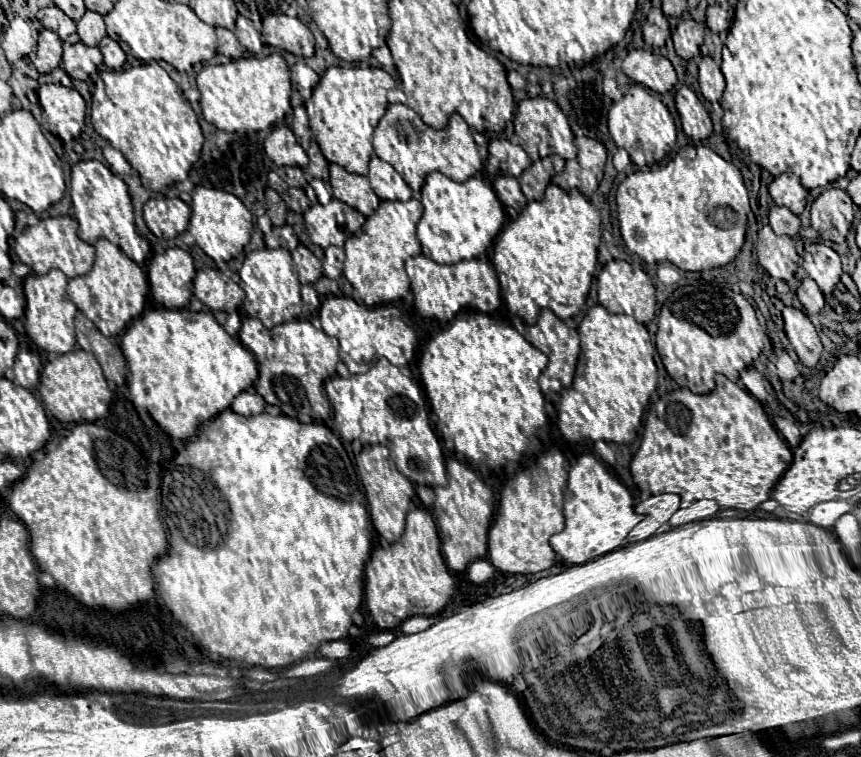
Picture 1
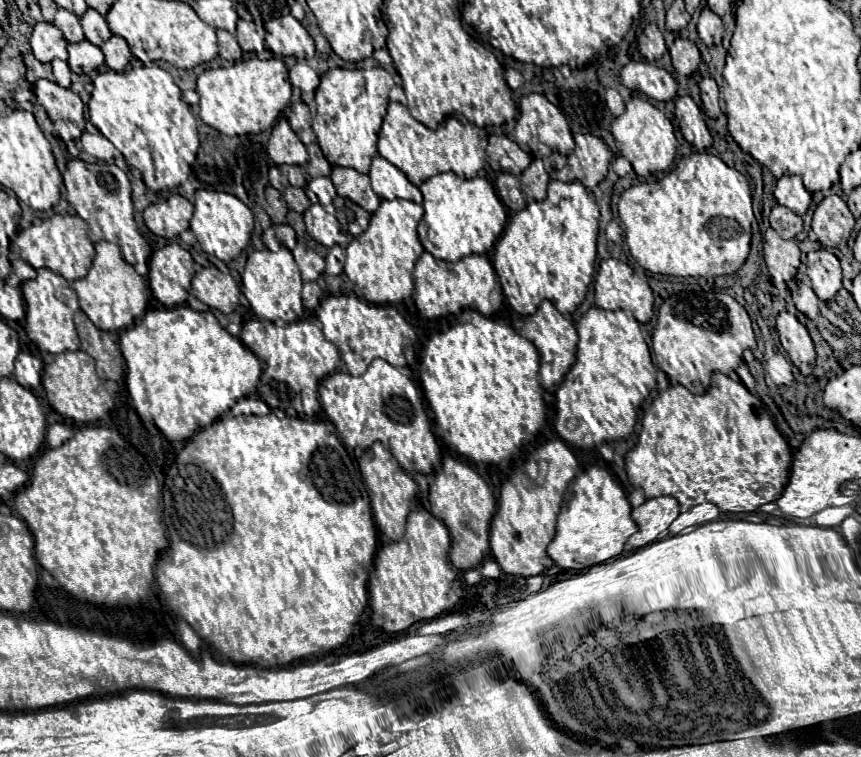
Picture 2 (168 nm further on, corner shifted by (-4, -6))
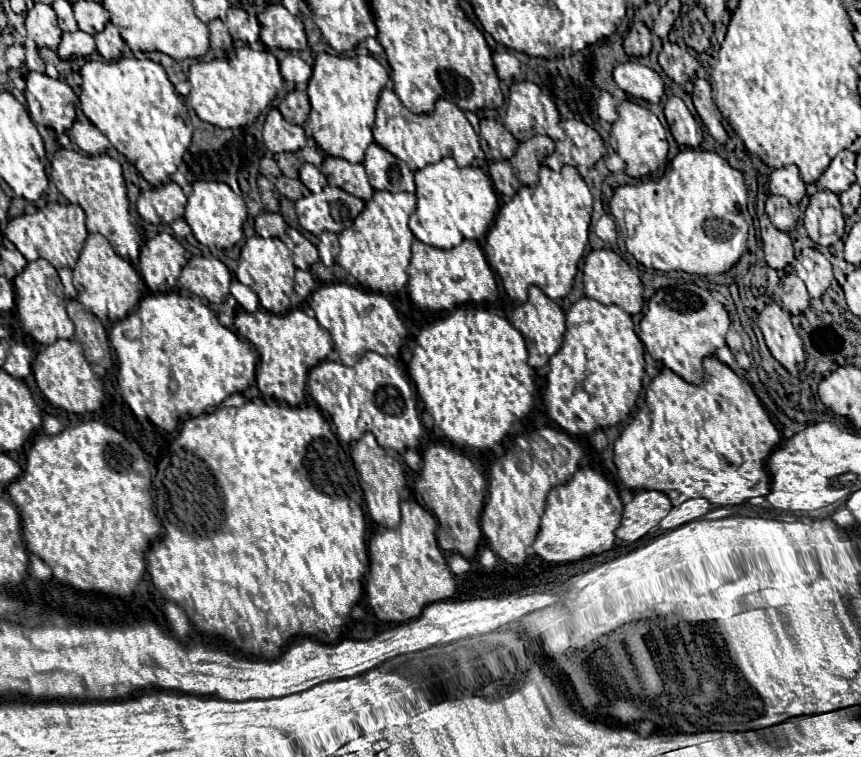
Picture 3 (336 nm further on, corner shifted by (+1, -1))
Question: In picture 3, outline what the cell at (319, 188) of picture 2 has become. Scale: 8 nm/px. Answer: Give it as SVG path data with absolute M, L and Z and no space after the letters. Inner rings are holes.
M305 163L305 165L301 167L301 171L299 171L299 179L301 179L303 185L305 185L309 191L313 191L313 193L323 191L323 187L327 185L325 175L323 175L315 165L309 165L309 163Z

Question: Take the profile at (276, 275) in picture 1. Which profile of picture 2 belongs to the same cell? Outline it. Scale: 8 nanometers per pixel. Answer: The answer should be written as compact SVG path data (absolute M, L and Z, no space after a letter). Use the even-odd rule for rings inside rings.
M280 248L278 252L254 250L248 256L246 270L244 270L244 276L241 277L241 287L258 318L266 318L272 322L274 320L294 322L304 314L302 298L300 298L300 294L302 294L300 270L296 268L294 256L288 248Z

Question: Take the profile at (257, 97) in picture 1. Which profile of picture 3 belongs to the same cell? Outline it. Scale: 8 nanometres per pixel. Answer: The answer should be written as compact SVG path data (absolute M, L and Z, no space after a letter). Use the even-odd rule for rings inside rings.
M248 46L235 48L234 57L231 59L226 56L223 52L209 51L201 63L193 63L189 67L189 103L201 121L207 121L215 127L235 129L253 125L259 113L267 109L275 95L283 89L279 61L269 51L253 51ZM214 59L219 61L211 61Z

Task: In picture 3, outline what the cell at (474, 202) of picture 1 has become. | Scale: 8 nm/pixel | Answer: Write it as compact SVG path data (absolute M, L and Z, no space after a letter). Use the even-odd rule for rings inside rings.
M451 157L415 171L417 209L409 219L413 235L439 249L451 249L463 239L485 239L495 215L499 211L499 197L491 179L479 167L457 167Z

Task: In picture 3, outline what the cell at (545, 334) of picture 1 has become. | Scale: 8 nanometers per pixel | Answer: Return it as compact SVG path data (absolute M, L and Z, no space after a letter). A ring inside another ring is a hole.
M531 287L529 289L529 299L527 303L515 307L511 323L517 331L523 333L525 343L527 343L527 351L529 351L529 359L527 363L533 369L541 369L549 363L549 359L559 351L561 343L563 343L563 335L565 335L565 313L561 311L561 307L551 301L539 287Z

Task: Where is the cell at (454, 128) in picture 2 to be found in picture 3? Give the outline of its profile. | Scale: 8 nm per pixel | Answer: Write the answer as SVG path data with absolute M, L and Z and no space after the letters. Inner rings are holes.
M389 89L381 91L373 137L377 145L381 145L397 159L405 161L411 171L419 171L425 165L441 161L443 157L455 159L459 167L469 167L473 159L483 155L477 133L473 131L471 123L465 119L463 111L455 103L447 99L439 99L431 115L415 115L409 109L405 109L399 97Z

